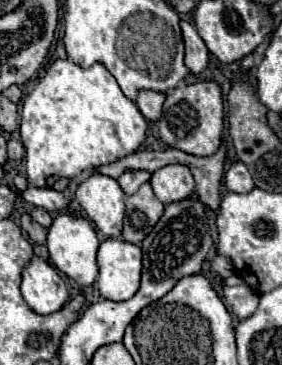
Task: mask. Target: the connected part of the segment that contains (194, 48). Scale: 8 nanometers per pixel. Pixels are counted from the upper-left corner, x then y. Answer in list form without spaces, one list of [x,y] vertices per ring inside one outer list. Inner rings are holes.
[[[181,21],[181,31],[185,41],[185,65],[191,69],[191,73],[197,75],[207,67],[207,61],[209,61],[207,45],[189,21]]]

